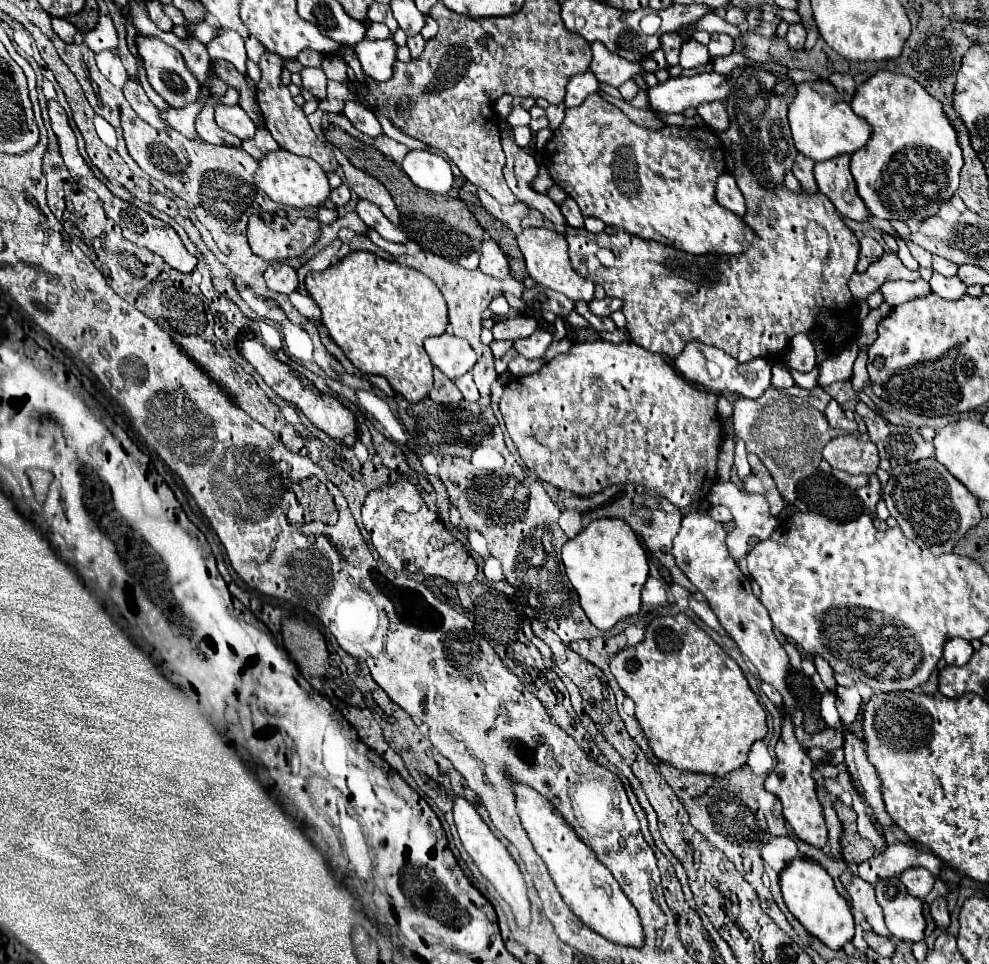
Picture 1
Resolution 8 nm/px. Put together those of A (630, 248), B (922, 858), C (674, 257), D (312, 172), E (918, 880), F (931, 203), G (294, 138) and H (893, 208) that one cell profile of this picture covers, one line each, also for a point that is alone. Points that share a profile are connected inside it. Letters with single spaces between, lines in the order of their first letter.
A C
B
D
E
F H
G

